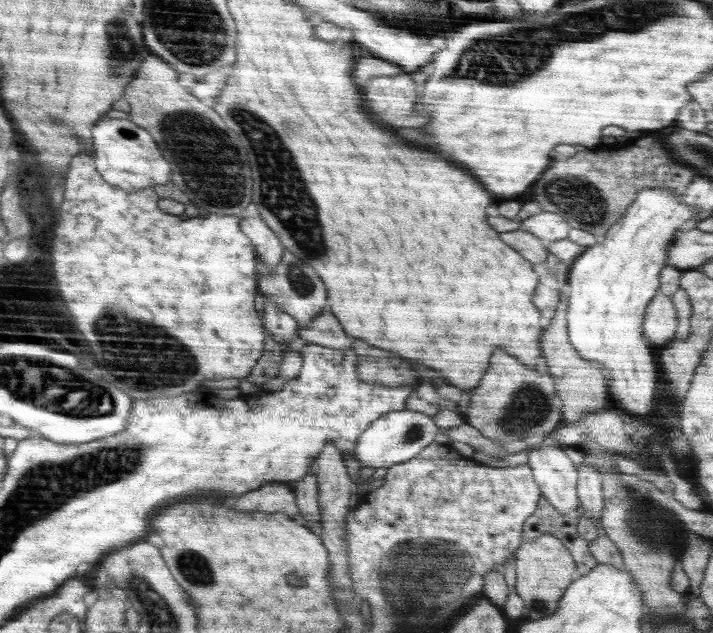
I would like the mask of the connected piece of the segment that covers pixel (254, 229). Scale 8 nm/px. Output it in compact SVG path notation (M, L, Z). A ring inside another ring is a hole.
M260 214L244 217L242 229L255 246L257 259L264 260L268 270L274 272L285 252L276 233L264 222Z

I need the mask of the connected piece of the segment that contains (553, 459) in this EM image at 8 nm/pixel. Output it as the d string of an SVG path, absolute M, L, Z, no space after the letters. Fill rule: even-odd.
M535 446L529 449L528 465L541 494L562 514L577 510L578 470L560 446Z

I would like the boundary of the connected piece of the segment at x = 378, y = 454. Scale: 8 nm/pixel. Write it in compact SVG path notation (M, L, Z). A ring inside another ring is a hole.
M400 410L381 416L356 441L356 460L361 467L387 468L414 459L423 448L434 442L438 426L422 412Z

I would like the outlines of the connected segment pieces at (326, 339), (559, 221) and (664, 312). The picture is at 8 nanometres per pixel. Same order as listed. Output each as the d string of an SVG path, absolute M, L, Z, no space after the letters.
M328 308L322 310L308 326L298 324L298 335L307 342L326 348L348 350L353 344L348 340L339 320Z
M544 211L524 219L521 224L524 232L534 234L533 236L539 237L544 243L566 239L571 230L564 217Z
M658 291L644 316L644 336L660 349L674 340L678 324L674 301L666 293Z

